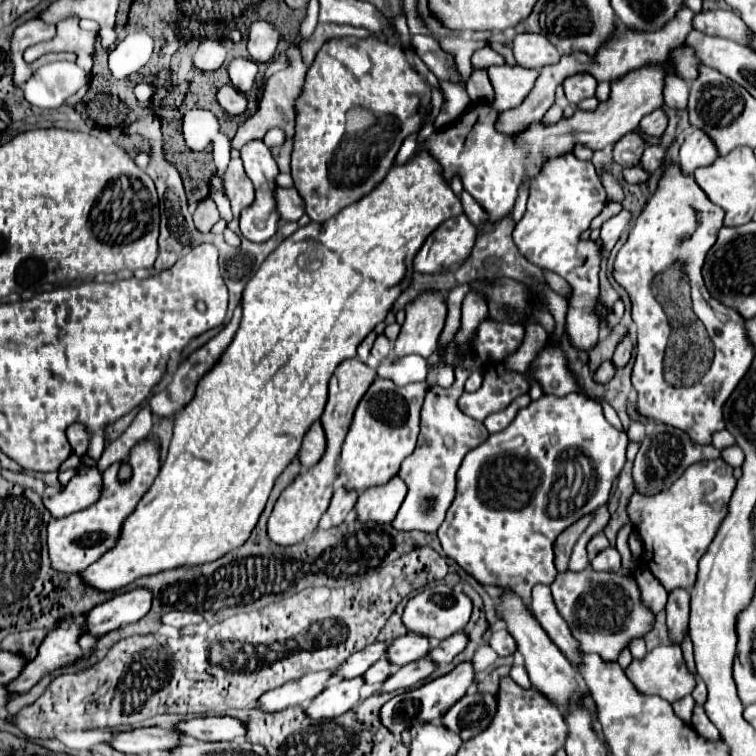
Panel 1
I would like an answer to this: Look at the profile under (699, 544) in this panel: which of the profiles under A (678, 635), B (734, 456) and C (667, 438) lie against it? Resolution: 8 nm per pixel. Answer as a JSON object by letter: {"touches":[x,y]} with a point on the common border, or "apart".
{"A":{"touches":[679,588]},"B":{"touches":[727,462]},"C":{"touches":[677,478]}}

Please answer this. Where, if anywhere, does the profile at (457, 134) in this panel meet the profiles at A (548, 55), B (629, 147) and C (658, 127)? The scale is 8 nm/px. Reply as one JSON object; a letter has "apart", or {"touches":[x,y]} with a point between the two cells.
{"A":{"touches":[527,67]},"B":{"touches":[622,137]},"C":{"touches":[647,114]}}

